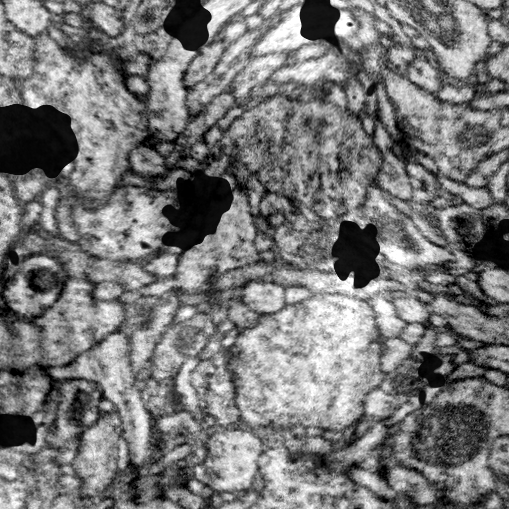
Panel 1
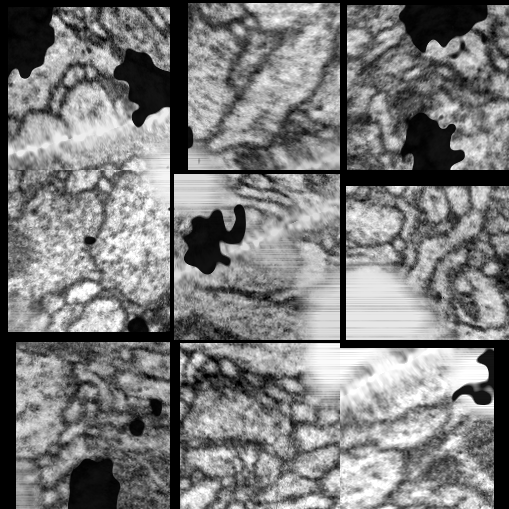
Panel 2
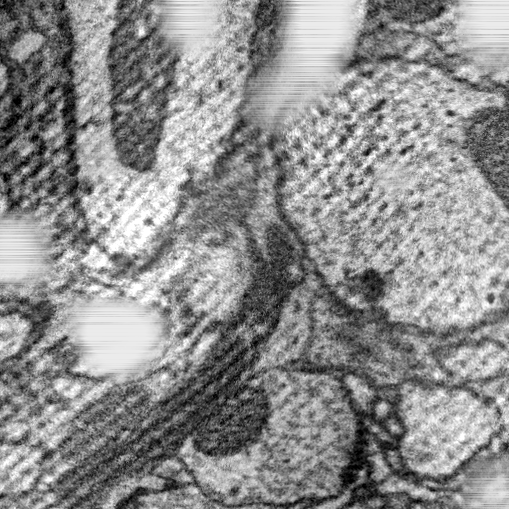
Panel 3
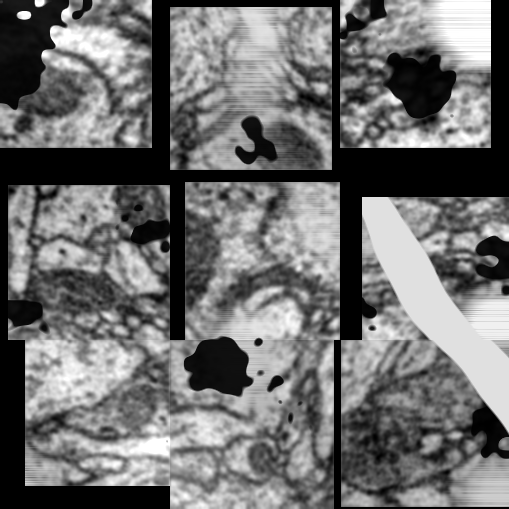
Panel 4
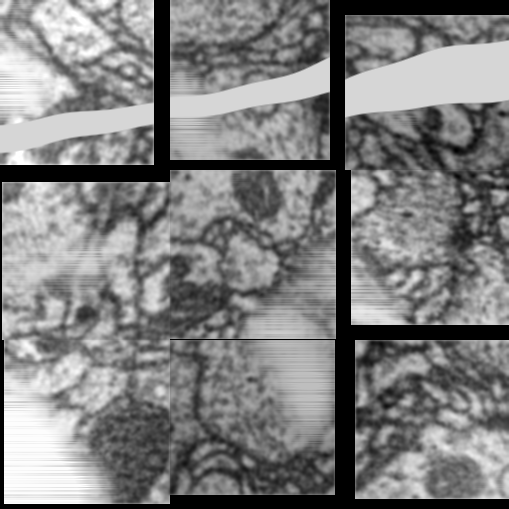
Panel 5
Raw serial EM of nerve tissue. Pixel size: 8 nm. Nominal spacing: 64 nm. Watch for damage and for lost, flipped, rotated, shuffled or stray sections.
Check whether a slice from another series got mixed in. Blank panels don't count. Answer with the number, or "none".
3

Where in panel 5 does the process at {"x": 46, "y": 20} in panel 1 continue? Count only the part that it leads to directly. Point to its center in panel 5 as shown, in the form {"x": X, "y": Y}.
{"x": 75, "y": 39}

